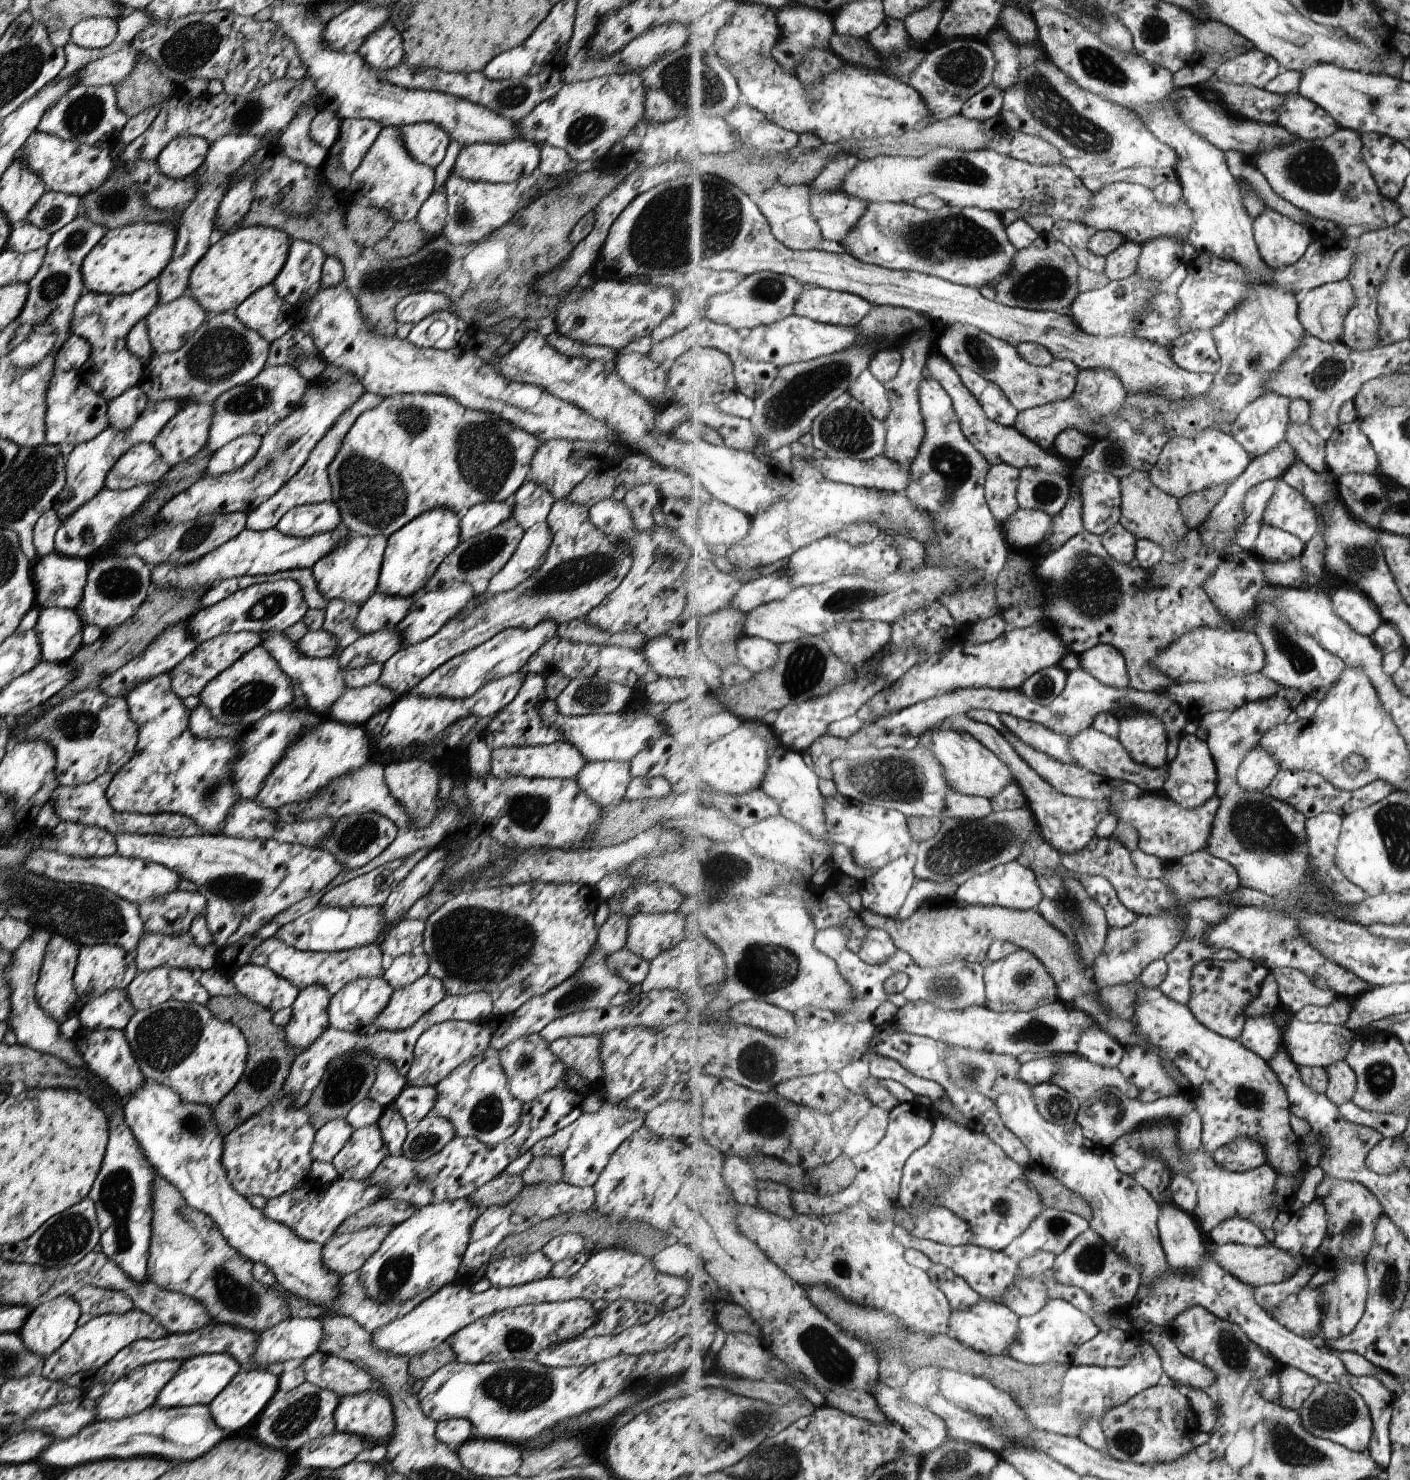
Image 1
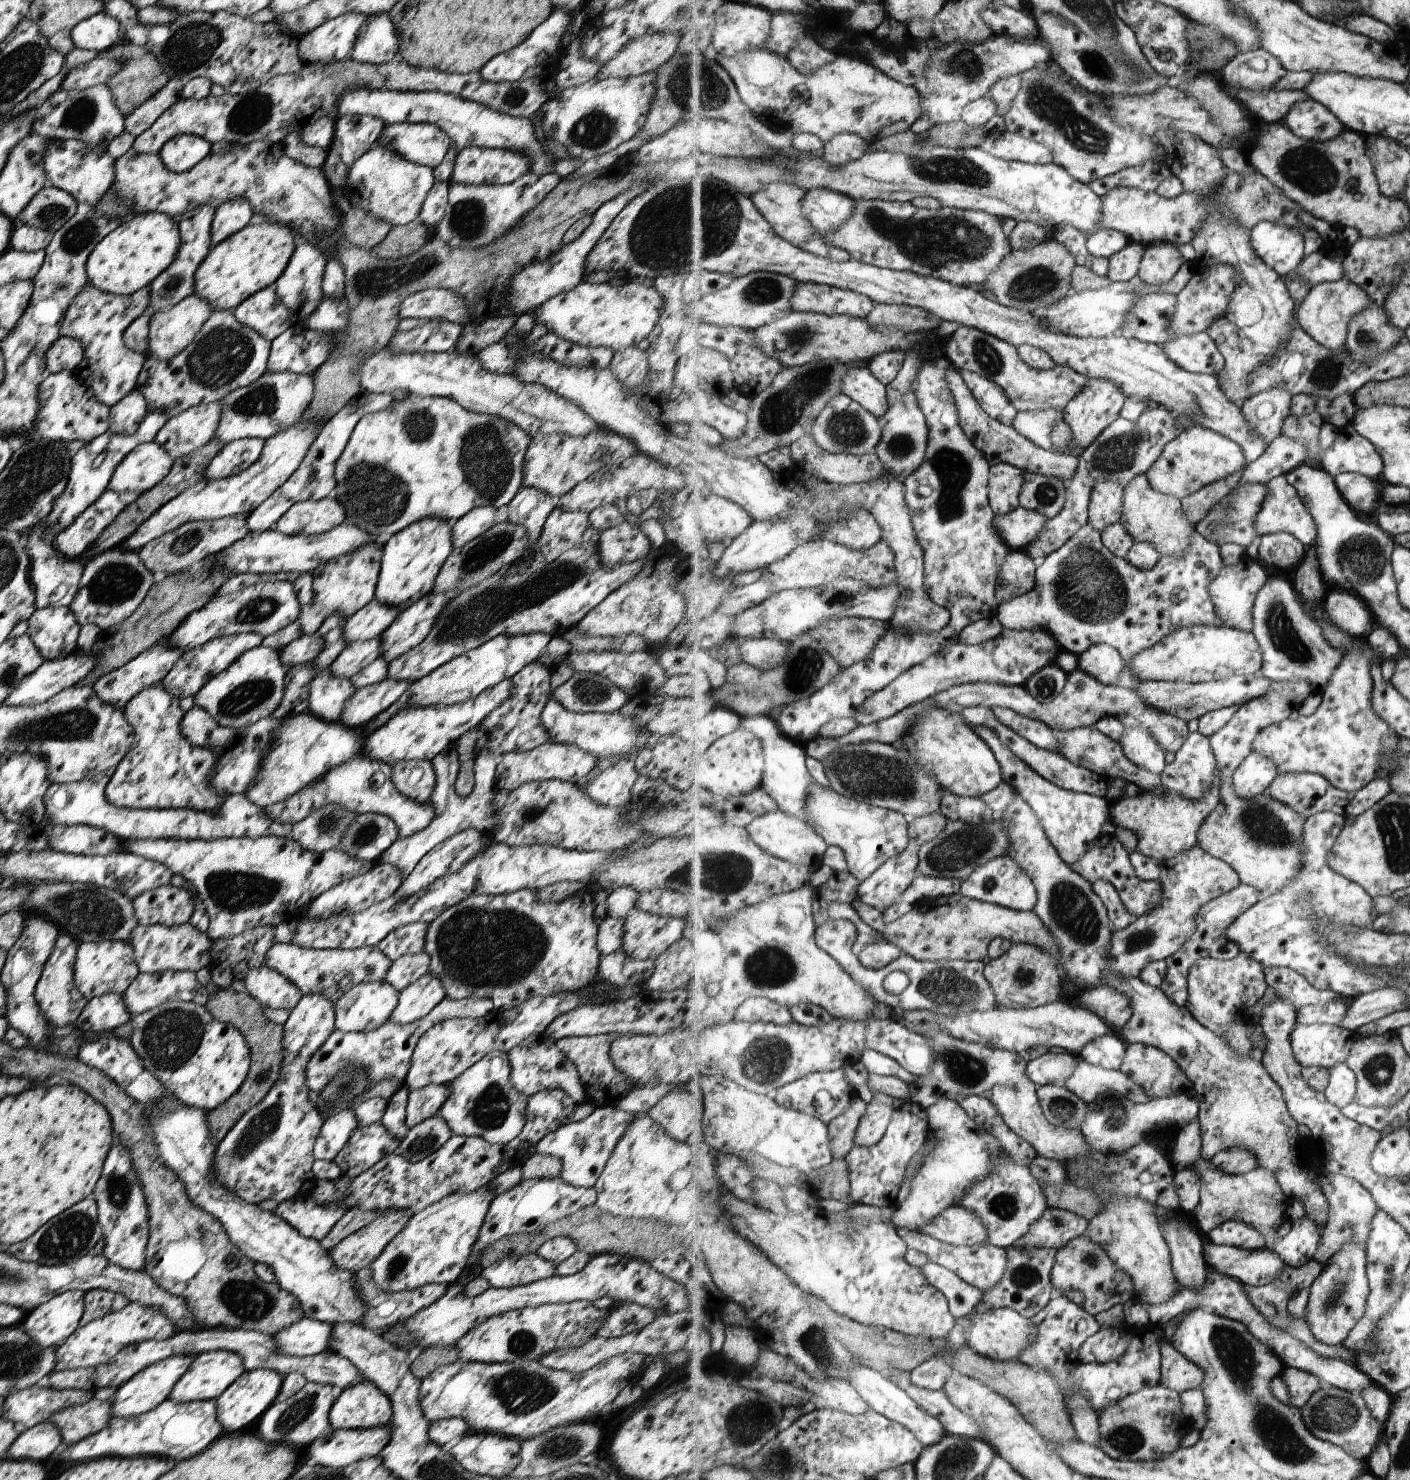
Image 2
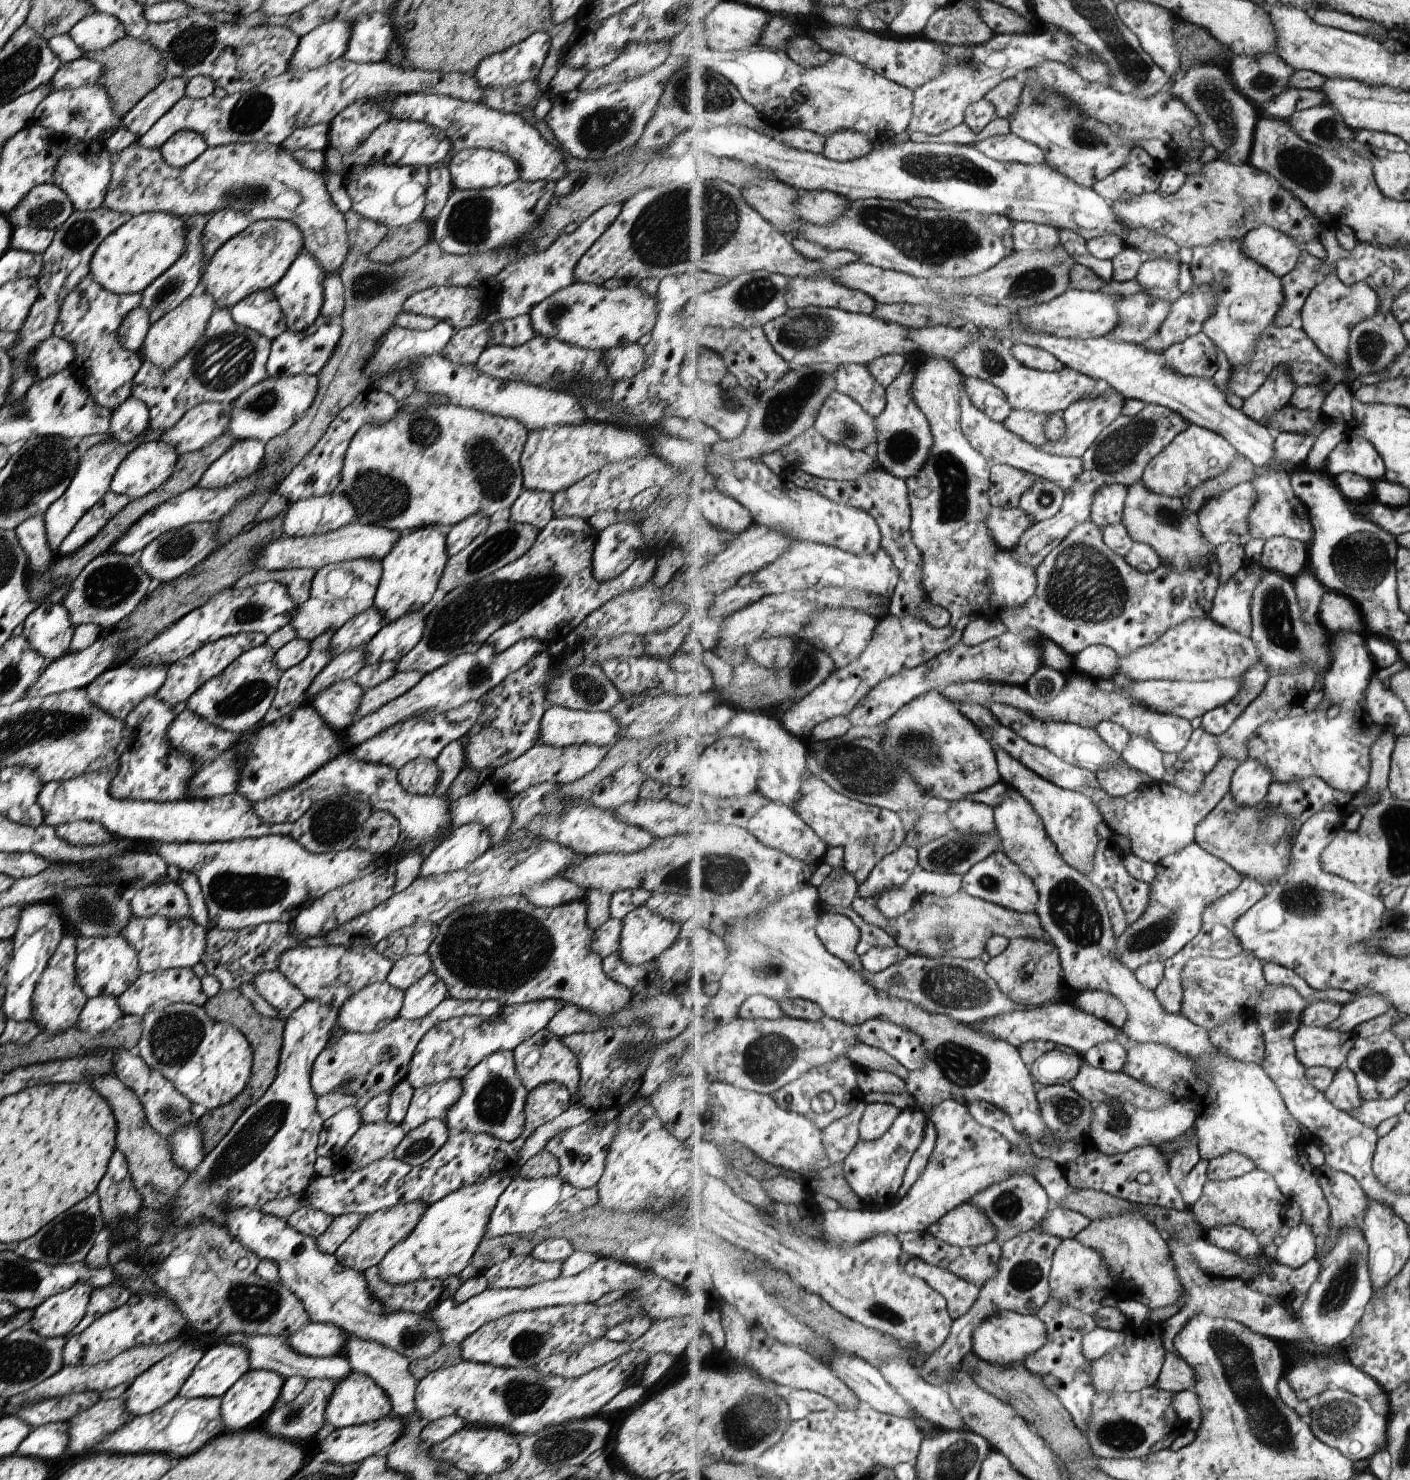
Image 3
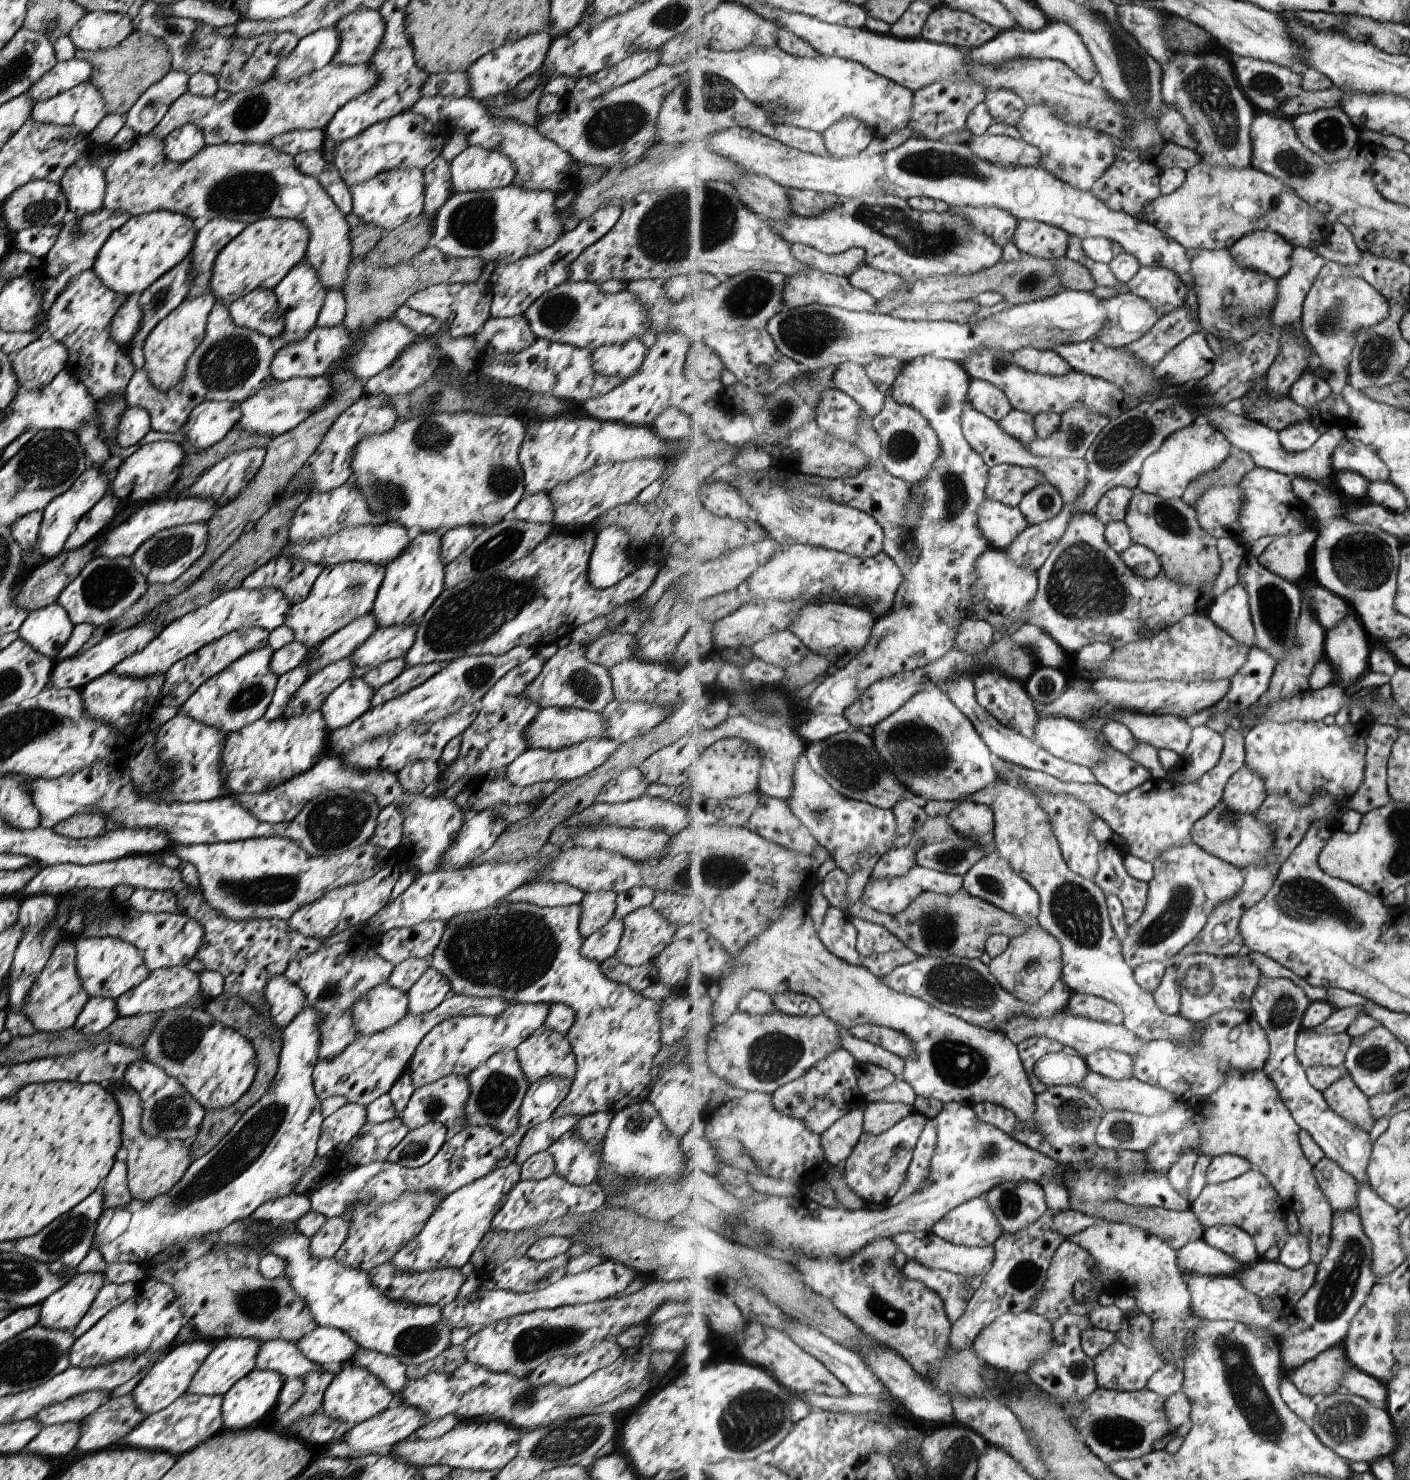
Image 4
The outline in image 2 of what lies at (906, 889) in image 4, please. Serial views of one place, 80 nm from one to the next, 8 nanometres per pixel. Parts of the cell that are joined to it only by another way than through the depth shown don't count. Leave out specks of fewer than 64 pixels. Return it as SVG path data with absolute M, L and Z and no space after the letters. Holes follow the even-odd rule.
M917 874L911 886L898 898L898 901L884 911L888 922L897 921L910 913L915 906L927 897L946 897L959 893L962 880Z

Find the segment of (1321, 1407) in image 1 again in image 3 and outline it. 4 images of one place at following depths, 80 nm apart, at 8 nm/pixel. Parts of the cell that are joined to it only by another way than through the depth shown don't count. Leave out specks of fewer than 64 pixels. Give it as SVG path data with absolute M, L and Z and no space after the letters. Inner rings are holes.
M1331 1386L1312 1401L1308 1421L1311 1430L1330 1447L1342 1451L1351 1461L1371 1460L1388 1446L1390 1415L1378 1413L1372 1404L1340 1387Z

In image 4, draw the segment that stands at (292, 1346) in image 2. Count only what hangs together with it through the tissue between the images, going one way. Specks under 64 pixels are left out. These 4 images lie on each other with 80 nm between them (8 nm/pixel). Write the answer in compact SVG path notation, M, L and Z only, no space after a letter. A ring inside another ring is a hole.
M316 1326L296 1343L296 1347L311 1362L327 1368L330 1364L342 1366L349 1362L359 1348L347 1334L333 1327Z

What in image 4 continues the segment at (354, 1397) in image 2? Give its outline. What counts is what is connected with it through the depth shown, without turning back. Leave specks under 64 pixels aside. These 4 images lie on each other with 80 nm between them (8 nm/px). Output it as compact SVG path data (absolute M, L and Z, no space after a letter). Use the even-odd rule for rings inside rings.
M356 1364L345 1365L337 1370L333 1375L332 1381L323 1391L319 1408L331 1420L341 1421L352 1427L383 1412L391 1400L394 1400L392 1392L374 1374Z

